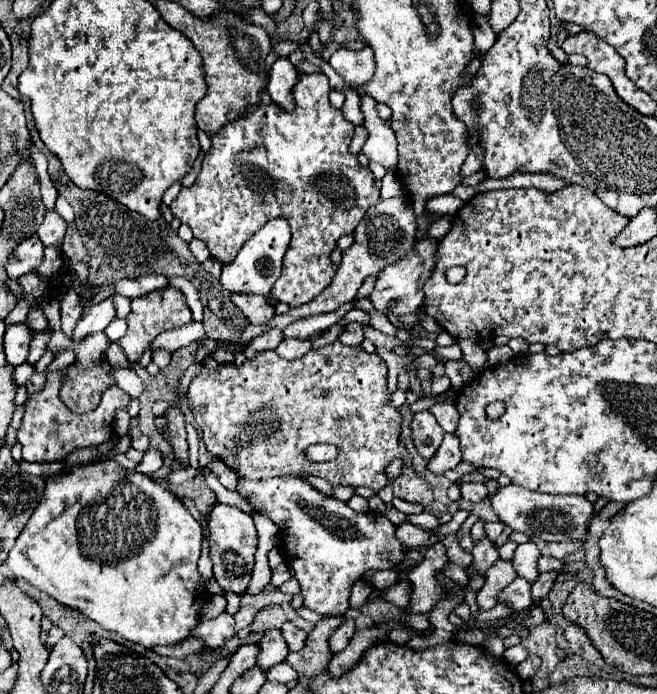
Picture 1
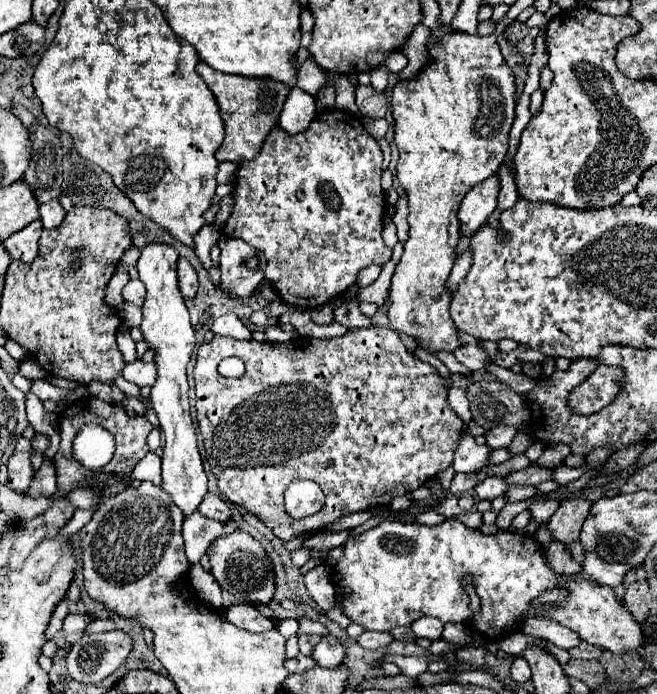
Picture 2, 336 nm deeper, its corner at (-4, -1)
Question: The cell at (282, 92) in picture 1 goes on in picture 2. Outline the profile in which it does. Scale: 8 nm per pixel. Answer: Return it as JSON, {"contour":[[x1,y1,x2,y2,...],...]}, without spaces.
{"contour":[[293,88,291,94,287,96,283,112,279,116,279,126,289,134,297,134,297,132,303,132,305,128,309,128,309,124,315,116,317,116,315,98,299,88]]}

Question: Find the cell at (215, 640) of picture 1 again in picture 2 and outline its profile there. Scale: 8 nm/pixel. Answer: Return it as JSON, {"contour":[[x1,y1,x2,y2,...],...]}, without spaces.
{"contour":[[237,604,237,606,229,606,227,610,227,620,247,632,267,632,273,628,271,618,265,618,263,614,257,612,255,606,249,604]]}

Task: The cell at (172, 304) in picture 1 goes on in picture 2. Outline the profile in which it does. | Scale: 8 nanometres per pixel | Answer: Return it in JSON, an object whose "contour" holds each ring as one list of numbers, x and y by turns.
{"contour":[[179,258,177,276,179,276,179,290,181,290,183,298,191,298,191,300,193,300,193,298,197,296,199,282,197,282,197,272,195,272,195,268,193,268,185,258]]}

